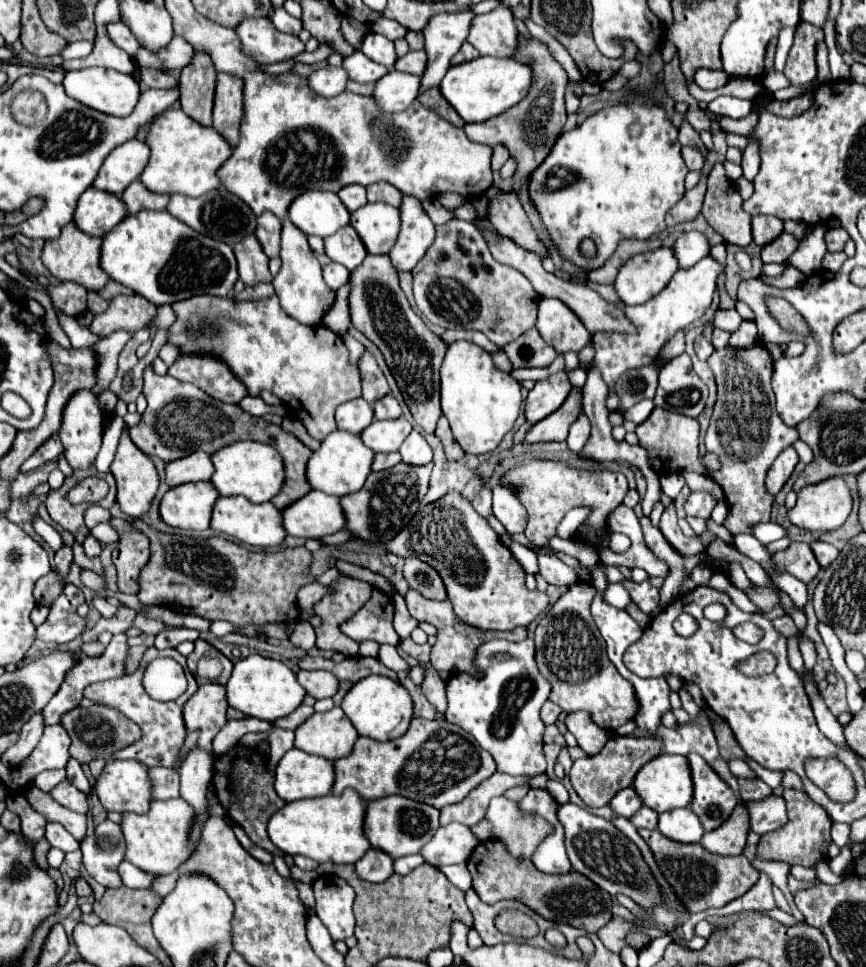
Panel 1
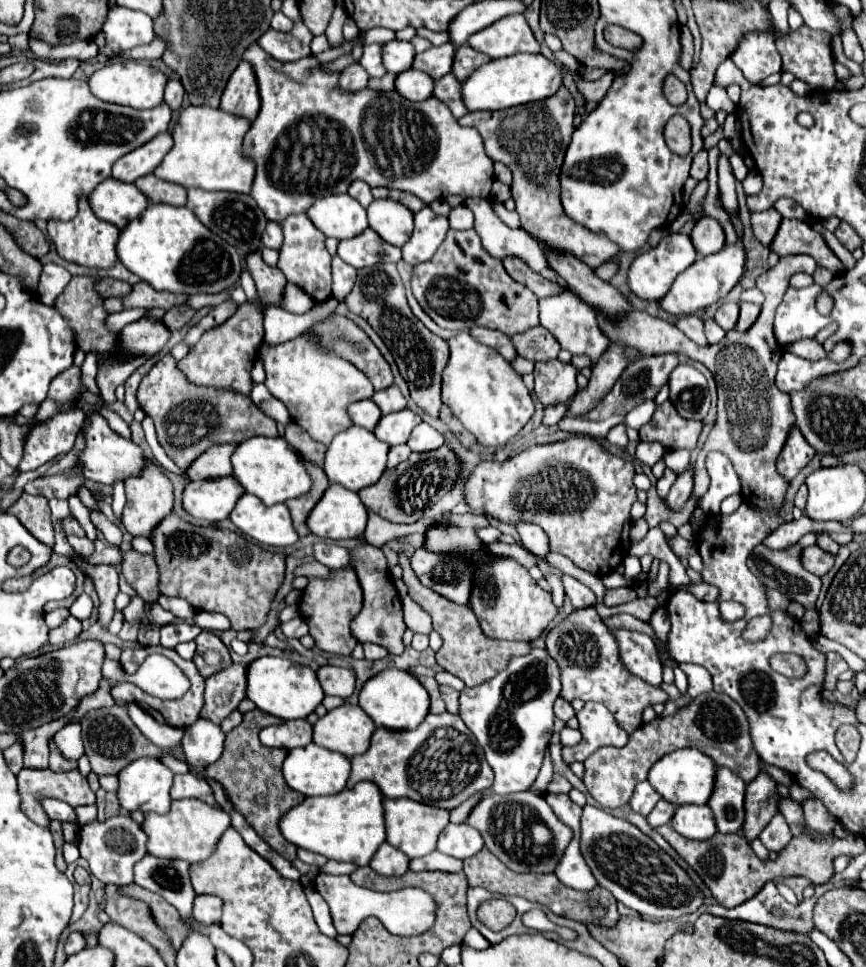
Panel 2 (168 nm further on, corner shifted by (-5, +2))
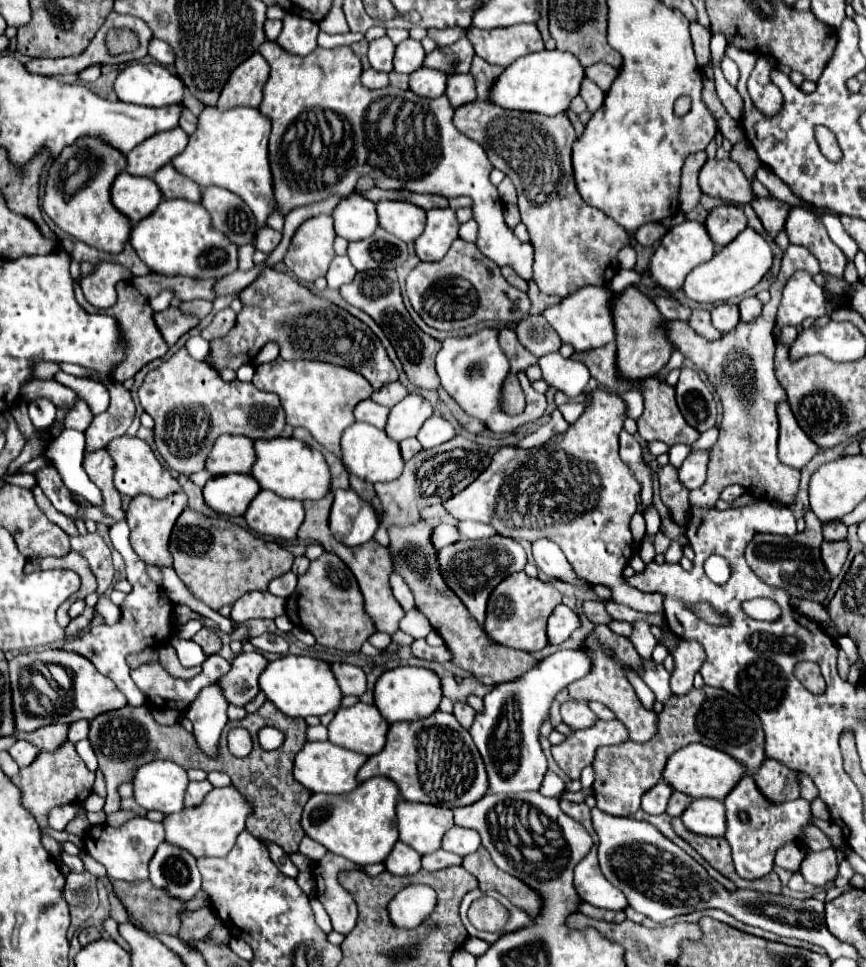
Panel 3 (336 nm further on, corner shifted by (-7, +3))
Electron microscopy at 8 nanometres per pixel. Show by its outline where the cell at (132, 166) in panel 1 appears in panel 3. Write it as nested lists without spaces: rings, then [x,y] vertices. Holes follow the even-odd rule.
[[[174,128],[170,132],[160,132],[150,140],[144,140],[126,156],[126,172],[132,176],[152,176],[164,164],[168,164],[174,156],[178,156],[188,144],[188,134],[182,128]]]

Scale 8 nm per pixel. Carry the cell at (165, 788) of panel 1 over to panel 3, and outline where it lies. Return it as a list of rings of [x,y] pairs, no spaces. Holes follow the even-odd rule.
[[[208,780],[202,782],[190,782],[186,788],[186,796],[184,796],[184,804],[186,806],[198,806],[198,802],[202,802],[202,798],[212,790],[212,784]]]

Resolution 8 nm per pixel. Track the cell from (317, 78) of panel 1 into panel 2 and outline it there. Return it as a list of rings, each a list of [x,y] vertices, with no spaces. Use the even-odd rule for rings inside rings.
[[[358,63],[346,67],[342,73],[340,73],[340,87],[346,89],[346,91],[360,91],[360,89],[366,89],[370,77],[366,73],[366,69]]]

